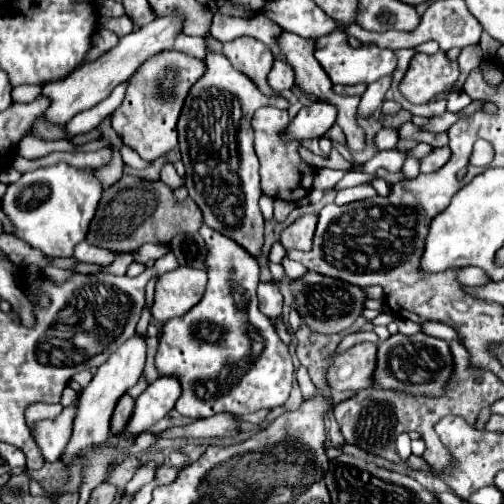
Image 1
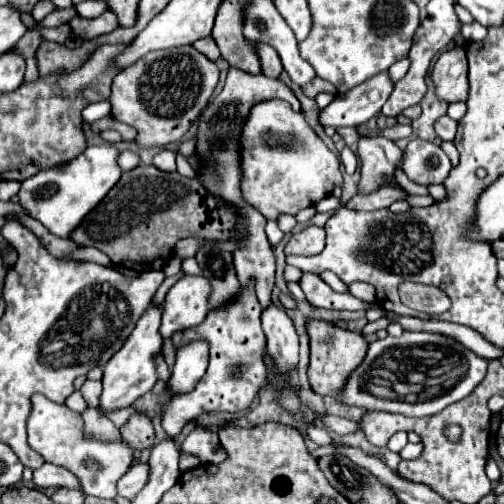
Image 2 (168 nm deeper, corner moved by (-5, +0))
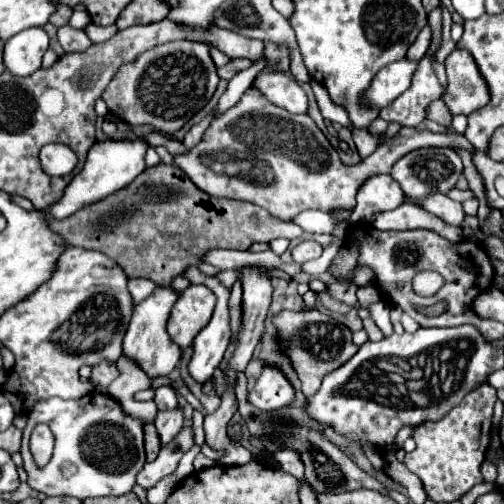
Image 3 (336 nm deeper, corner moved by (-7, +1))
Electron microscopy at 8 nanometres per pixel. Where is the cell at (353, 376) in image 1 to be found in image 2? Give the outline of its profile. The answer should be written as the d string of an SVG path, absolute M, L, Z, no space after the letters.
M308 319L306 331L310 337L310 365L308 365L308 381L314 393L318 395L336 395L346 383L348 375L358 367L368 351L368 343L360 333L352 333L338 325L320 319Z

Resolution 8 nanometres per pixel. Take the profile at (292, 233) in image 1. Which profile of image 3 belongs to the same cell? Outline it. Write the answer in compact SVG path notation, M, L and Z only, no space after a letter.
M302 240L300 244L296 244L292 248L292 258L296 262L300 262L300 264L304 264L304 262L308 262L312 258L318 258L320 254L322 254L322 246L318 242L314 242L314 240Z

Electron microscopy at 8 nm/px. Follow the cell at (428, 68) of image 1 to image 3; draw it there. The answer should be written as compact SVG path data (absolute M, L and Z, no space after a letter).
M454 50L446 58L448 88L444 102L452 114L472 114L488 102L488 88L467 50Z

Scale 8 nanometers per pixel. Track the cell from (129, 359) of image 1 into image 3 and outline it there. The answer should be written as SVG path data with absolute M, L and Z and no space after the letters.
M168 288L156 290L156 294L148 296L144 302L140 302L134 308L132 322L130 322L128 332L124 336L124 356L134 360L146 372L146 376L150 380L158 378L158 376L168 376L180 360L180 348L172 342L172 338L168 338L168 332L166 332L170 308L174 306L176 298L178 298L178 294Z

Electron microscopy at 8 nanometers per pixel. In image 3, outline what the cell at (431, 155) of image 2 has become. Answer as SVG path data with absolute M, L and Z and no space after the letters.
M420 148L420 150L414 150L414 152L406 154L404 158L400 158L392 166L390 174L402 186L404 194L408 198L412 198L414 202L418 202L420 198L424 198L426 194L430 194L434 190L446 194L452 186L456 186L462 168L464 168L462 160L452 148Z

